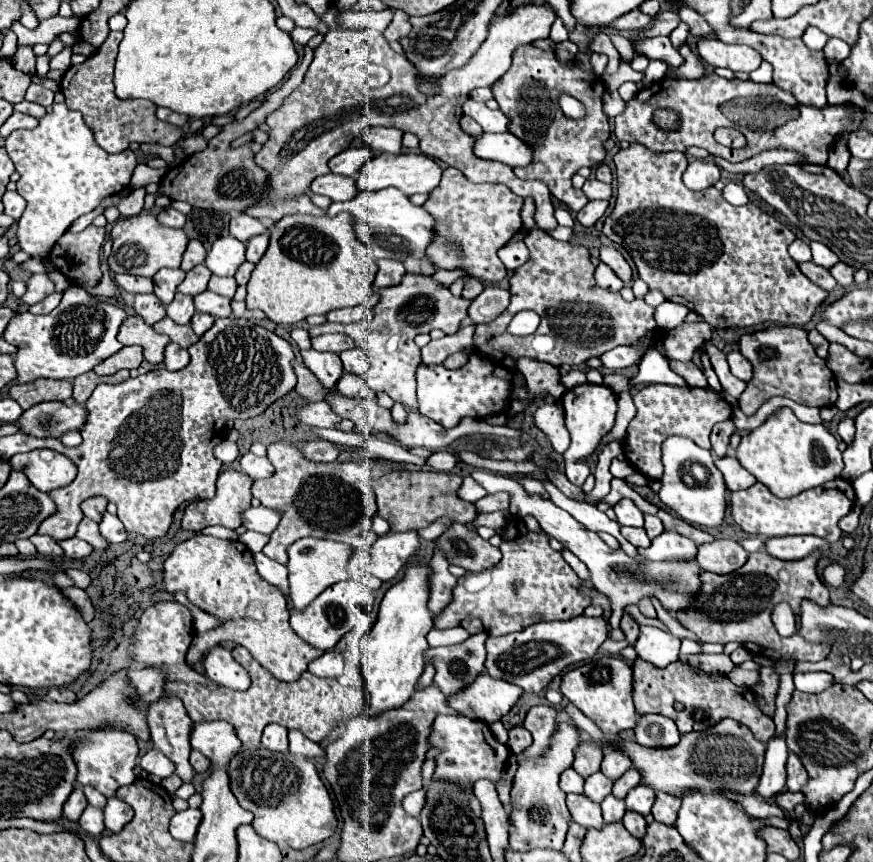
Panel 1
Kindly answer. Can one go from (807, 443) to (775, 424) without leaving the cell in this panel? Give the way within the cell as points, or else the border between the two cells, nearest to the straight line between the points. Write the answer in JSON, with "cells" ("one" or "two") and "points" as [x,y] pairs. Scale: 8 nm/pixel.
{"cells":"one","points":[[797,451]]}

